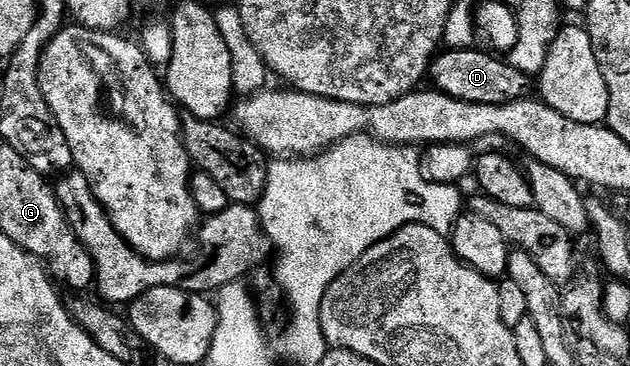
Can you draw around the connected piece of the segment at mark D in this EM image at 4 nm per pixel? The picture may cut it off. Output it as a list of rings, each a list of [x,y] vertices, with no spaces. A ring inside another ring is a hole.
[[[478,46],[439,51],[435,55],[434,61],[430,63],[428,80],[429,83],[434,83],[431,85],[439,92],[448,94],[457,100],[476,102],[484,106],[525,100],[529,93],[526,91],[532,84],[531,77],[516,70],[516,66],[512,66],[509,59],[503,58],[493,51],[483,50]],[[481,50],[486,52],[481,52]]]

